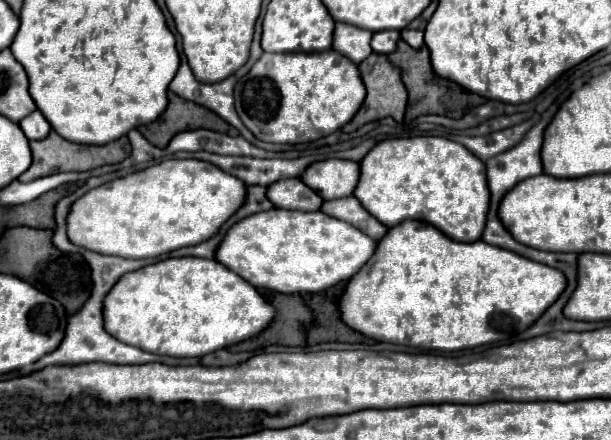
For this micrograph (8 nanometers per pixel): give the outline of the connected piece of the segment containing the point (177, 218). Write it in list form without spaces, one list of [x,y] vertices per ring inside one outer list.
[[[164,160],[146,170],[128,174],[124,178],[102,184],[82,198],[78,198],[68,216],[68,236],[78,246],[100,254],[116,254],[122,258],[158,258],[178,248],[194,246],[210,240],[222,224],[236,214],[246,202],[246,184],[240,184],[236,176],[220,172],[214,164],[202,160]]]

